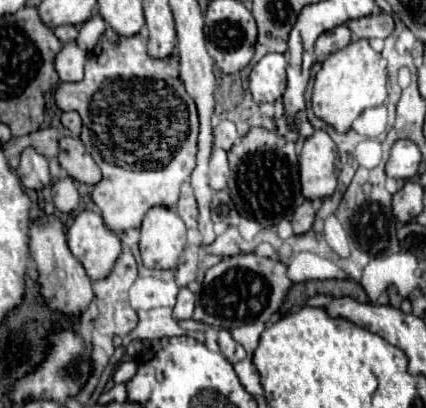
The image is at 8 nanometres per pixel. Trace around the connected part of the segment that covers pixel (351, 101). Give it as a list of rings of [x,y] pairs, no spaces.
[[[353,40],[347,48],[333,52],[321,64],[321,70],[315,76],[313,86],[313,112],[327,124],[331,124],[337,132],[347,132],[353,120],[371,106],[381,106],[387,98],[387,62],[381,54],[377,54],[367,40]]]

